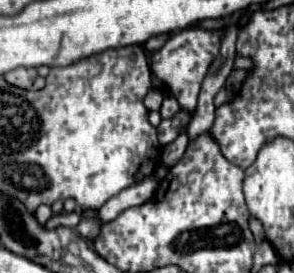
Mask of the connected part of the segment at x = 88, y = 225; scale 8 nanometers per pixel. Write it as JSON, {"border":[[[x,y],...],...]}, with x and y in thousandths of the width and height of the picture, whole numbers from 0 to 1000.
{"border":[[[279,766],[272,773],[272,817],[259,824],[259,846],[272,853],[272,868],[299,875],[299,883],[320,883],[333,861],[340,861],[340,839],[347,839],[347,810],[333,802],[333,780],[320,766]]]}

